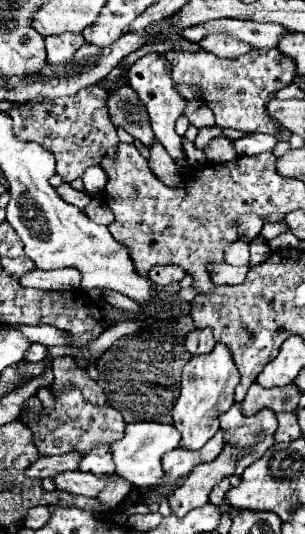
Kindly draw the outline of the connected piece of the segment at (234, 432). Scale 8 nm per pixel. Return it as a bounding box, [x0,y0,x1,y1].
[220,403,278,475]

